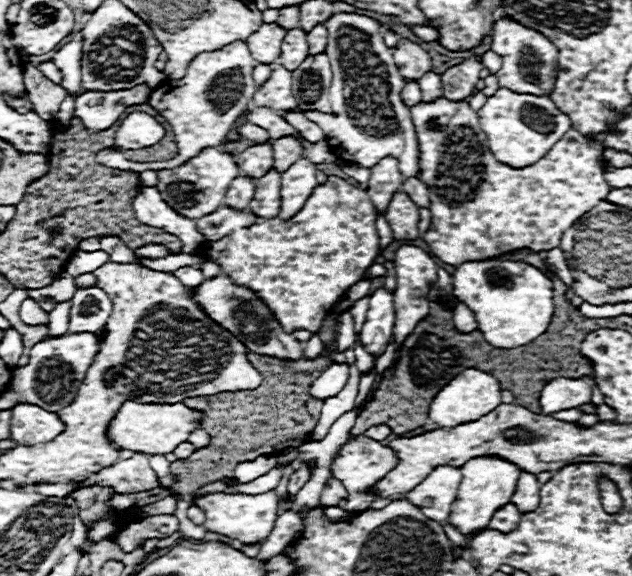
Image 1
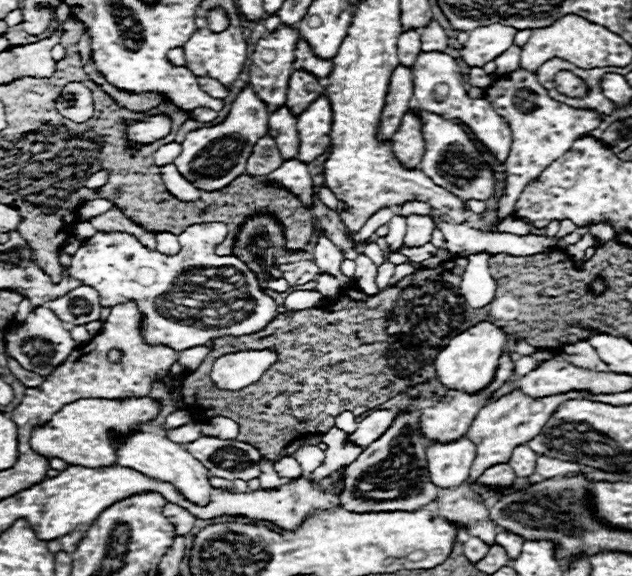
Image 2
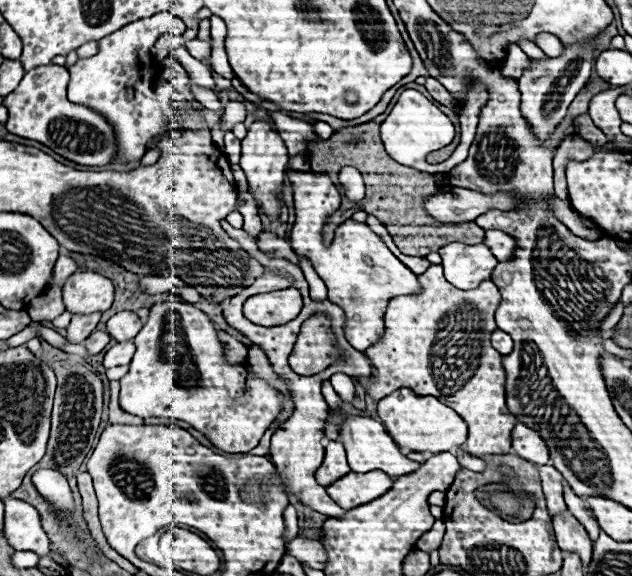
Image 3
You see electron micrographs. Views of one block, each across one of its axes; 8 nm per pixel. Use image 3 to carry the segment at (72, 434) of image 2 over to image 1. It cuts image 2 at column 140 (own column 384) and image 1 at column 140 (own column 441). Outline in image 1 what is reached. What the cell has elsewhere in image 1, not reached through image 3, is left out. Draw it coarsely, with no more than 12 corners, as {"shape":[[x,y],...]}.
{"shape":[[126,400],[106,434],[122,450],[168,454],[200,426],[176,404]]}

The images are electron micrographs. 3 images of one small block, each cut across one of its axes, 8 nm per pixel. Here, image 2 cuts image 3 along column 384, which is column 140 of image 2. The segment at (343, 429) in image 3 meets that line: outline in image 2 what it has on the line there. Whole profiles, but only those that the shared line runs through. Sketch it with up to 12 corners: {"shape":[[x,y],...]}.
{"shape":[[136,430],[118,464],[206,506],[208,468],[166,436]]}

